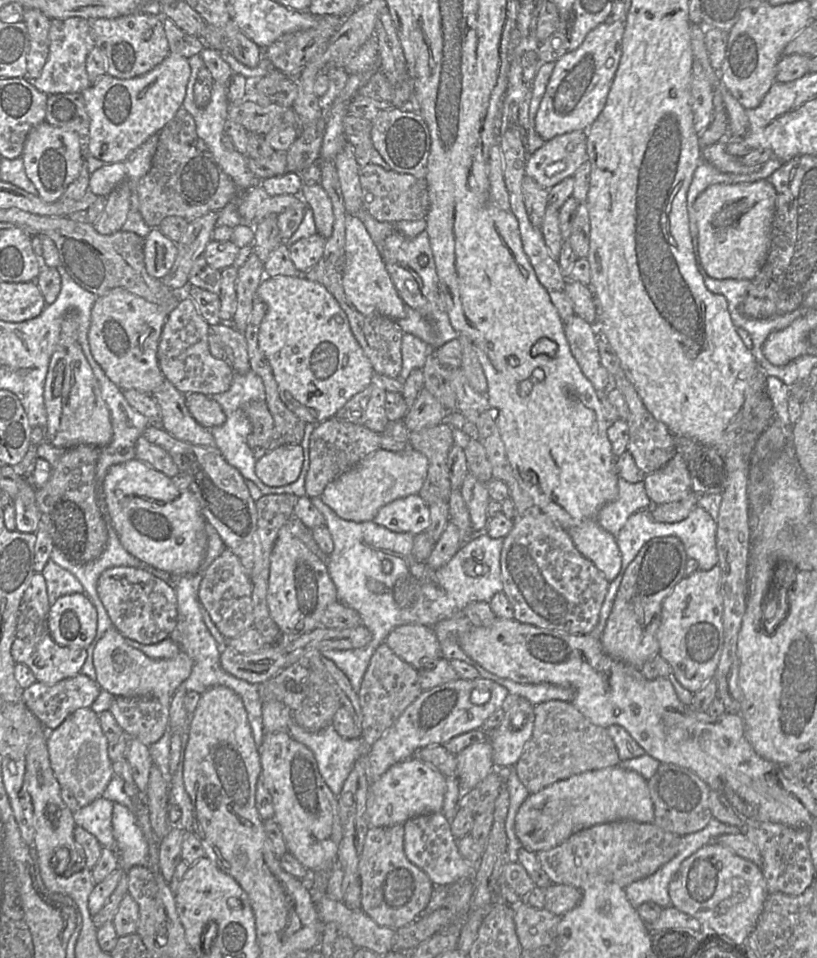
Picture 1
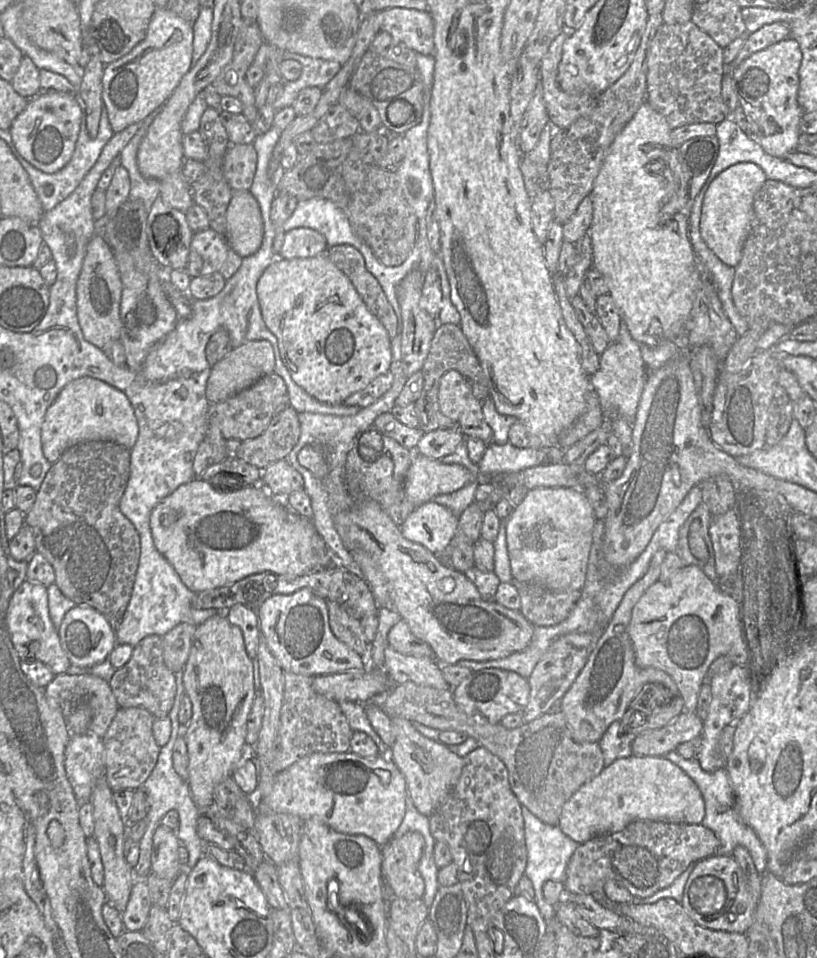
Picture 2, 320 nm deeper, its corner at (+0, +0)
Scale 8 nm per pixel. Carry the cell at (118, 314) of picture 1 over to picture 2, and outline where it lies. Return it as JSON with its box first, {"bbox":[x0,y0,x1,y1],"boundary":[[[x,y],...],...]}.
{"bbox":[76,233,122,349],"boundary":[[[95,233],[89,240],[76,284],[77,318],[86,341],[102,349],[109,341],[120,340],[122,283],[113,252],[103,237]]]}

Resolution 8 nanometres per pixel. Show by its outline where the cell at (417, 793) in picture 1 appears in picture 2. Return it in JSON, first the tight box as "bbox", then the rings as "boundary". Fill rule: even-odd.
{"bbox":[258,751,408,846],"boundary":[[[351,751],[348,752],[336,752],[336,753],[321,753],[315,752],[309,754],[294,764],[290,765],[286,769],[280,771],[276,774],[275,781],[271,792],[259,803],[258,809],[260,812],[276,812],[276,813],[286,813],[298,816],[302,821],[308,819],[318,820],[325,825],[327,825],[332,830],[348,835],[365,835],[366,837],[372,839],[378,846],[385,845],[391,838],[393,838],[394,833],[399,828],[403,821],[406,812],[406,798],[408,796],[407,785],[404,776],[401,774],[399,769],[396,767],[393,761],[385,760],[382,755],[377,755],[375,757],[362,757]],[[380,769],[385,772],[389,772],[388,776],[379,776],[373,770]]]}

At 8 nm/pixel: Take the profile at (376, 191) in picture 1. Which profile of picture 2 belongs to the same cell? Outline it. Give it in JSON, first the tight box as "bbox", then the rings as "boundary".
{"bbox":[223,144,257,190],"boundary":[[[230,144],[223,161],[223,176],[234,190],[249,190],[257,168],[257,152],[251,144]]]}

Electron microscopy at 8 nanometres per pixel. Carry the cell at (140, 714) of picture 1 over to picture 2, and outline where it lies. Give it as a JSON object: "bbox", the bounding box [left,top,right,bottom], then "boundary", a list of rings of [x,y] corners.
{"bbox":[108,635,176,718],"boundary":[[[149,635],[143,638],[133,647],[129,661],[115,671],[108,683],[119,707],[142,707],[155,718],[166,717],[174,703],[176,679],[164,663],[162,637]]]}

